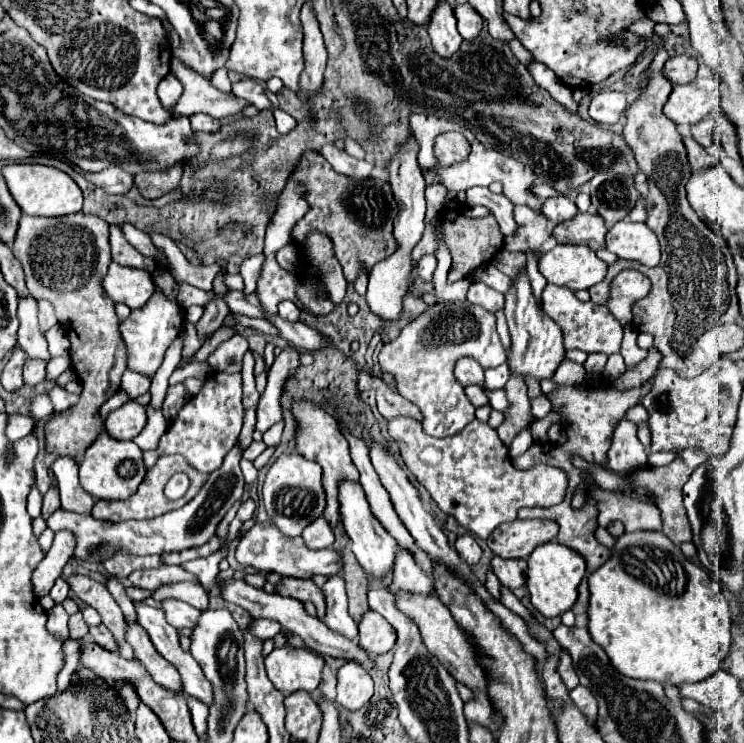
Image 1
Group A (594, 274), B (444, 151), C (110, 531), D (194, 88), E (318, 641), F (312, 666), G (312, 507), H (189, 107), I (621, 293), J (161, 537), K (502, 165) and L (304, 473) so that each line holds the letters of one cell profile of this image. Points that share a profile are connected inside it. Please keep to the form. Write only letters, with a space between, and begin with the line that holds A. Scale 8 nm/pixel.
A
B
C J
D H
E
F
G L
I
K

